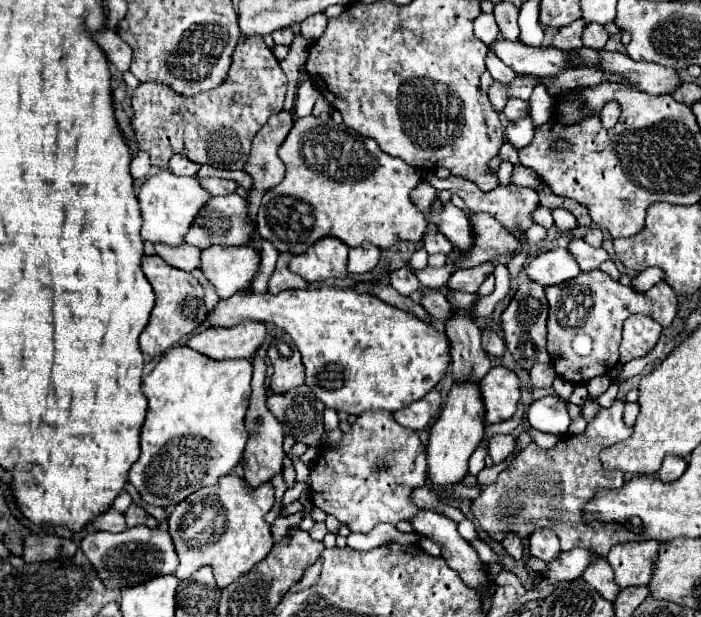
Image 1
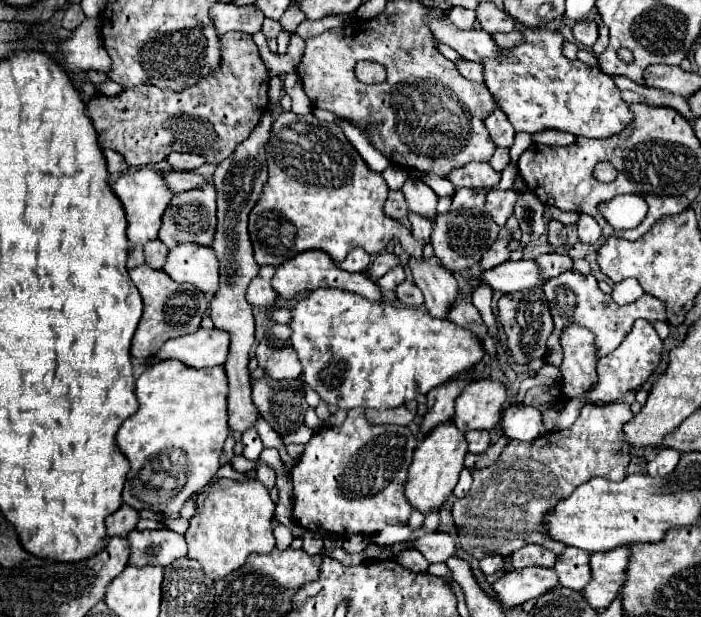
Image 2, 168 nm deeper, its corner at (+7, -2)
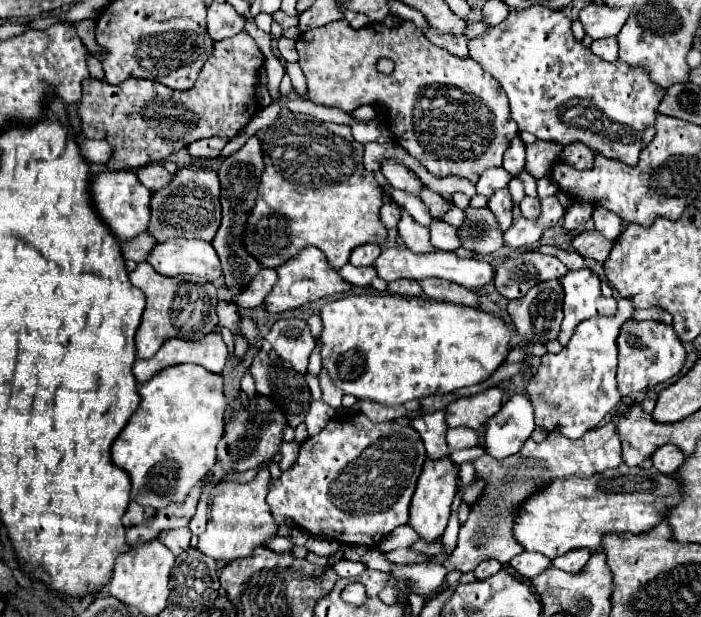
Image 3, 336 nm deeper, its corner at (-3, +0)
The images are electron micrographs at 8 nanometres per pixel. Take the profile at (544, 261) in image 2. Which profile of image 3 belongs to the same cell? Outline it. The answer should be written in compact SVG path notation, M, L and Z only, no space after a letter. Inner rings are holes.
M520 252L508 256L494 268L494 286L500 296L508 300L522 298L530 286L550 278L562 278L568 268L554 256L546 256L540 252Z

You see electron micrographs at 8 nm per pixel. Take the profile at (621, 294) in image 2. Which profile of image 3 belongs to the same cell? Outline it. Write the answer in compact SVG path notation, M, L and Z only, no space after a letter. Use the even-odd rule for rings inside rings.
M618 300L618 310L610 318L588 318L580 322L568 342L558 354L544 354L538 372L526 382L528 400L534 406L534 422L546 432L560 432L566 438L580 438L584 432L596 428L622 400L616 388L616 364L618 348L616 338L622 322L634 312L634 306L626 300Z

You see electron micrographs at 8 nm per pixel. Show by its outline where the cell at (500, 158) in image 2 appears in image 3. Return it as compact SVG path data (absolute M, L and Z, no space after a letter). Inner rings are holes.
M490 168L486 170L486 174L482 174L482 178L476 184L476 194L482 194L486 198L490 198L496 190L506 188L510 182L510 174L502 168Z

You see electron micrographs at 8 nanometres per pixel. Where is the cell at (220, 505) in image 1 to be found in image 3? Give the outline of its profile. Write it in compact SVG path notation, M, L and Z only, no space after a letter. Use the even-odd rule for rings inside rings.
M268 468L258 470L256 478L252 482L220 482L216 486L216 492L210 496L210 506L208 506L208 526L206 532L198 538L198 550L214 560L238 560L246 558L252 554L256 546L264 546L270 538L276 536L276 522L270 514L270 508L266 504L266 494L268 494L268 480L270 472Z

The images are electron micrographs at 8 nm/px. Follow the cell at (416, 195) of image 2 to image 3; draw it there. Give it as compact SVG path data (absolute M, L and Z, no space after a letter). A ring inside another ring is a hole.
M384 158L382 166L380 166L380 172L386 176L386 180L394 188L400 188L400 190L406 190L406 192L412 192L412 194L418 194L420 188L422 188L420 178L410 168L406 168L404 164L400 164L396 160Z

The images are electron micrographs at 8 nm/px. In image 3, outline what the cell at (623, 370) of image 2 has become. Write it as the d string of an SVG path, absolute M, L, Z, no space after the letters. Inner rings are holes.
M628 320L618 334L618 390L626 398L634 392L648 390L668 378L676 376L684 366L684 346L678 340L672 326L662 322L638 322Z

